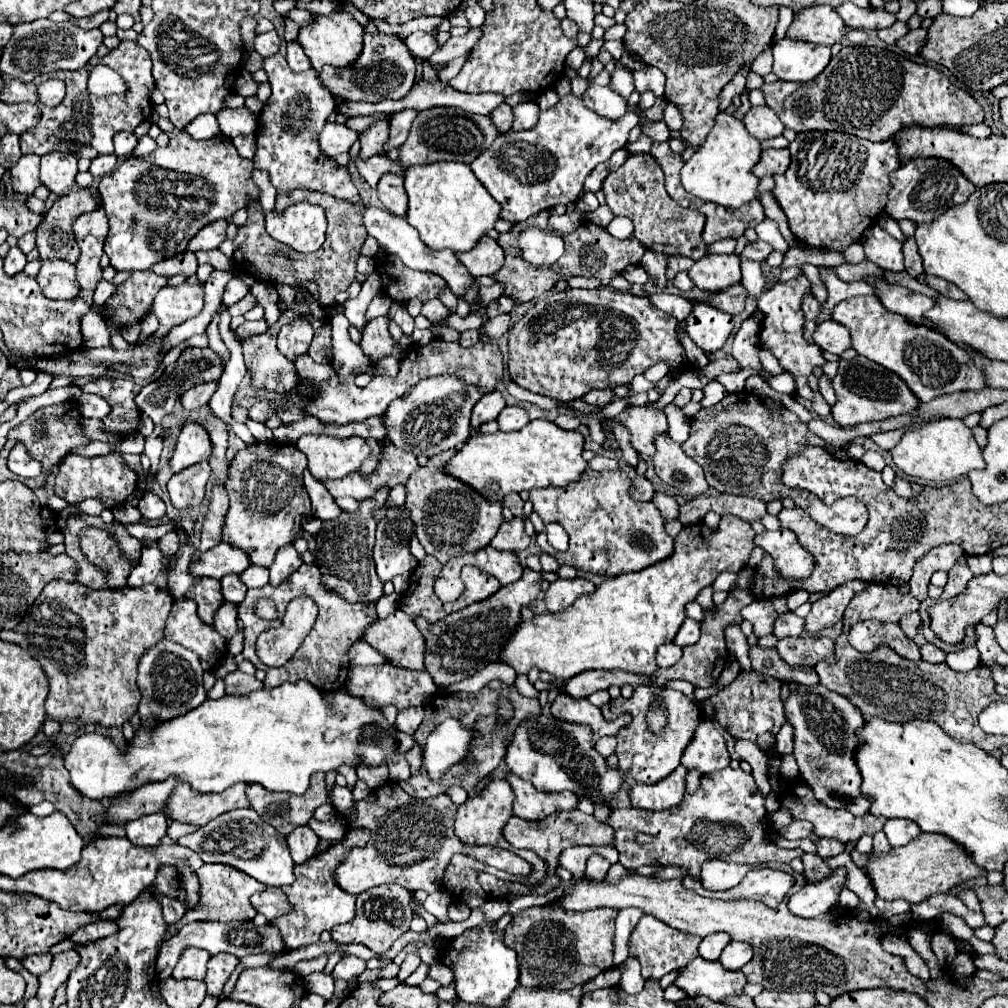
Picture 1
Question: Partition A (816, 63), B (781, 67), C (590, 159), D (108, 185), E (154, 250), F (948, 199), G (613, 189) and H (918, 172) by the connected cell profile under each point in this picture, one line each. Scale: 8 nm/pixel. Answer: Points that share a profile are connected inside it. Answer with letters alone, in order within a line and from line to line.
A B
C
D E
F H
G

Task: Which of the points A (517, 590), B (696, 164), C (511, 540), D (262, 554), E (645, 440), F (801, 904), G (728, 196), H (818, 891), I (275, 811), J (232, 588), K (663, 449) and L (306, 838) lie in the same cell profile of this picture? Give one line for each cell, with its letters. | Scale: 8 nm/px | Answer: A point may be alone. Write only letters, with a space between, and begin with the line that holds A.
A
B G
C
D
E
F H
I
J
K
L

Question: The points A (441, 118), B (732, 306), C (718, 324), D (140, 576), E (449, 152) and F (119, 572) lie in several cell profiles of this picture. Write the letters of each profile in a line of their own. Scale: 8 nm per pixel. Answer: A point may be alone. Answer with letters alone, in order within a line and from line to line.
A E
B
C
D
F

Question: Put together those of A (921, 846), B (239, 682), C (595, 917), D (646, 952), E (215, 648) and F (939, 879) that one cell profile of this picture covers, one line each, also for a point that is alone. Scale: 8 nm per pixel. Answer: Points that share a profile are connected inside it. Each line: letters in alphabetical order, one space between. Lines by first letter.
A F
B
C
D
E

